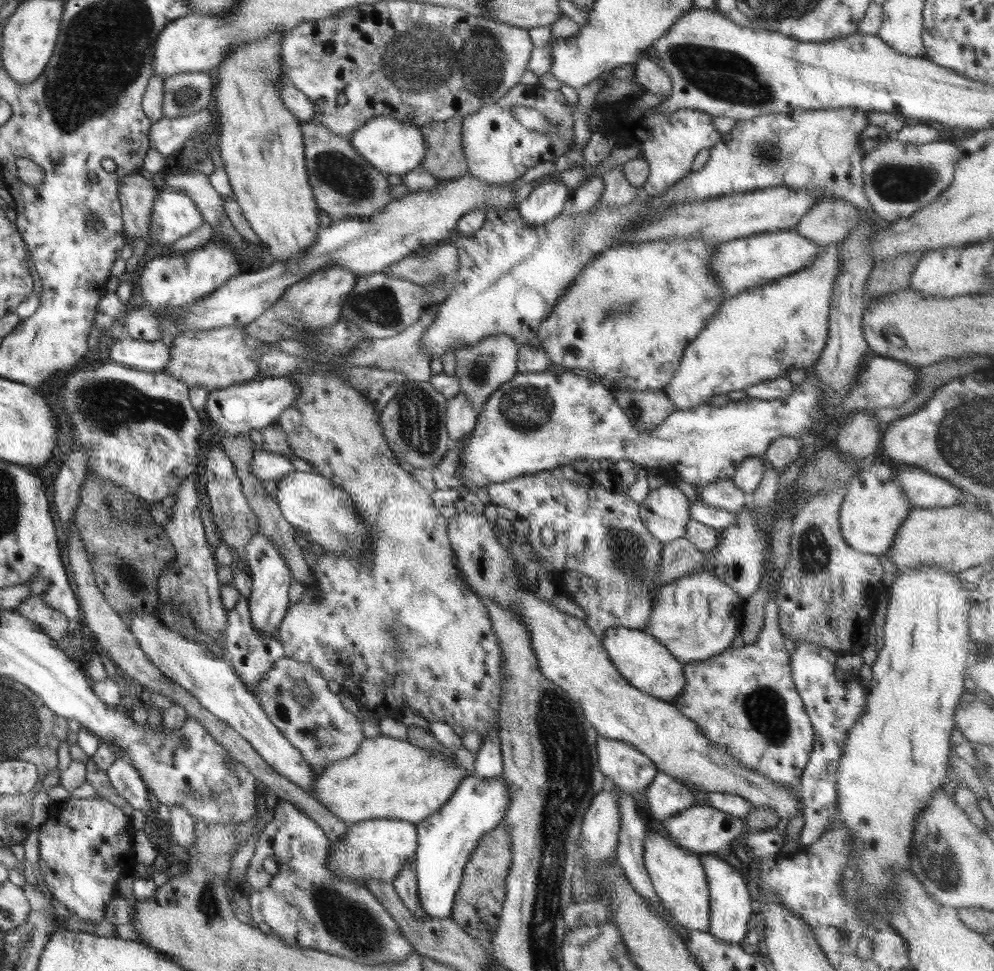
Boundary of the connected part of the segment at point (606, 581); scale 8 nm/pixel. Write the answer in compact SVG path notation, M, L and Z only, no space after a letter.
M570 465L524 473L501 483L488 484L486 490L493 504L516 510L520 517L528 520L532 550L554 566L554 581L559 593L584 610L584 624L588 624L596 637L602 641L608 628L643 630L647 626L658 588L663 585L657 582L663 544L648 531L640 518L639 504L626 495L627 490L607 490L590 474L578 473Z

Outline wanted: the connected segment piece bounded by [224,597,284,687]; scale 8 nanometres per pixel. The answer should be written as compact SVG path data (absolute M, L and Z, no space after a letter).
M240 597L236 606L228 612L225 633L224 638L226 638L228 645L225 657L246 686L254 687L264 677L264 673L272 669L274 662L284 657L284 649L280 642L272 635L258 633L256 627L252 625L252 617L250 617L249 604L246 598Z

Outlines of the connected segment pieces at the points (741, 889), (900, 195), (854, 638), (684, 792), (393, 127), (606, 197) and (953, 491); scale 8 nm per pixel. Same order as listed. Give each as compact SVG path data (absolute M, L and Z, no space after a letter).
M701 854L700 858L710 894L709 933L728 944L741 944L748 934L748 922L750 922L750 915L755 909L742 872L712 854Z
M891 135L874 150L864 151L864 194L878 216L889 222L908 218L928 206L954 180L960 154L953 140L905 144Z
M836 485L822 489L816 495L810 495L796 511L792 520L790 537L790 556L787 560L780 586L777 590L778 625L782 634L795 641L804 639L830 649L838 656L846 654L860 655L870 641L874 611L882 592L884 568L880 558L850 547L842 536L838 512L840 504L848 492L848 486Z
M659 772L644 791L654 819L664 821L695 806L695 796L681 781Z
M372 117L366 120L356 132L348 136L352 147L376 167L378 171L388 174L406 174L414 168L420 167L420 162L424 160L426 154L426 139L420 131L418 125L409 125L394 117Z
M622 165L614 166L601 176L603 178L603 192L596 205L600 203L608 207L628 204L638 195L638 190L624 178Z
M918 466L896 472L898 481L910 501L912 508L950 507L958 505L964 491L954 486L949 480L930 474Z

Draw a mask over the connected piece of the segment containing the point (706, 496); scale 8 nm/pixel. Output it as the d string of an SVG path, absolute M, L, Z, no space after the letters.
M732 479L716 480L698 487L699 500L728 512L738 513L749 504L749 496L736 487Z

